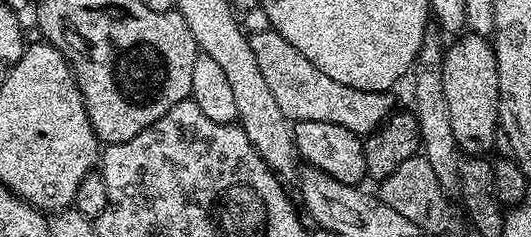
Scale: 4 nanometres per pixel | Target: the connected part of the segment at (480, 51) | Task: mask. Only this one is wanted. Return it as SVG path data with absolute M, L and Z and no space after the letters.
M472 33L462 34L453 44L446 46L441 60L443 96L447 117L457 139L457 146L465 153L485 153L494 150L497 129L497 62L492 42Z

